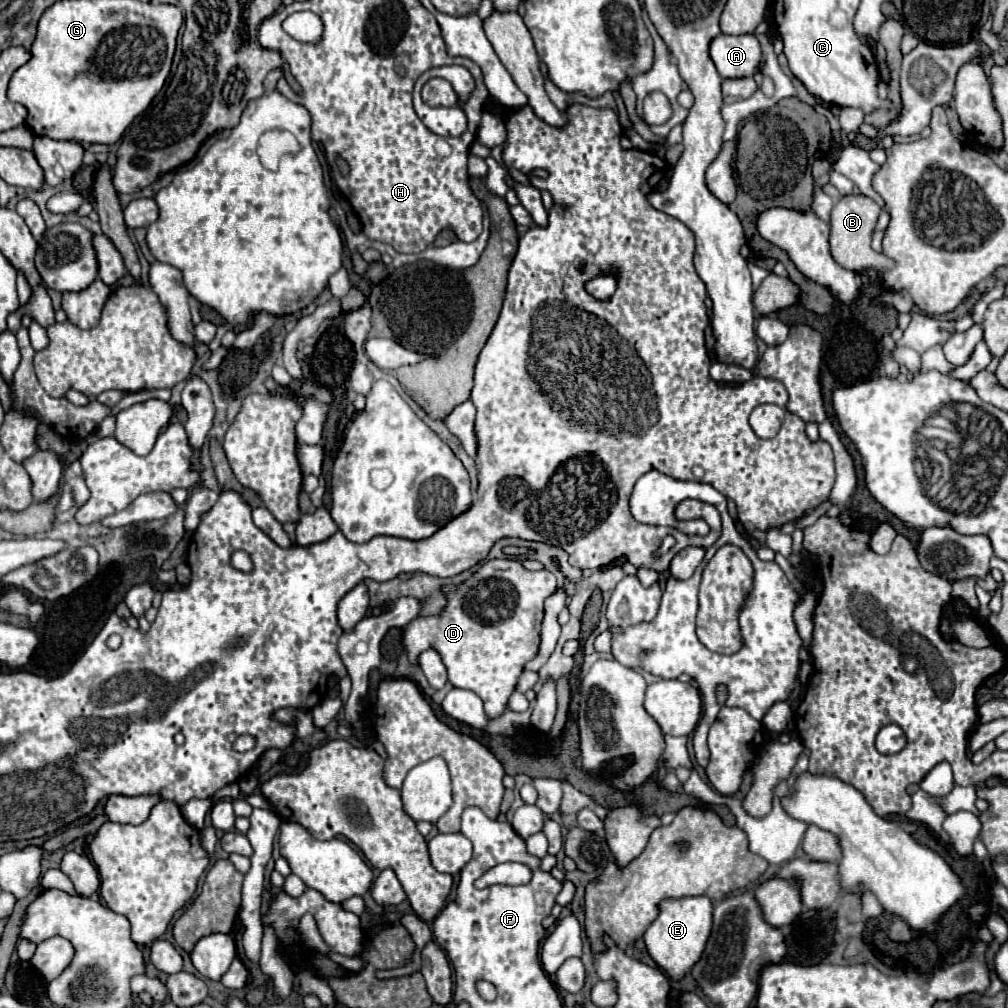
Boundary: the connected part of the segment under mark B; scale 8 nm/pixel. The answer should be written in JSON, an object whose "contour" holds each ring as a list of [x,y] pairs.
{"contour":[[[844,195],[834,205],[834,211],[830,215],[830,253],[834,255],[834,261],[838,265],[856,273],[862,273],[868,267],[874,267],[880,273],[884,273],[886,269],[894,267],[894,261],[890,261],[882,253],[876,253],[870,247],[878,215],[880,215],[880,205],[866,195]]]}

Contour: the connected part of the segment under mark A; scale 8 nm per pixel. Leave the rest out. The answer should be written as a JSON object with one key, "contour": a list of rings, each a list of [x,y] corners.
{"contour":[[[720,33],[710,41],[710,57],[722,79],[748,77],[758,71],[762,61],[760,41],[752,35]]]}

